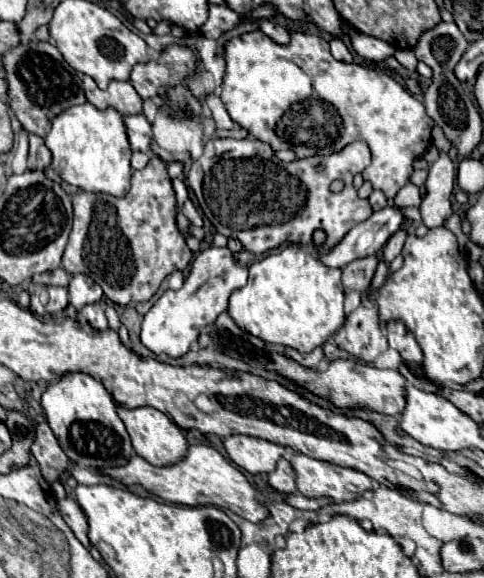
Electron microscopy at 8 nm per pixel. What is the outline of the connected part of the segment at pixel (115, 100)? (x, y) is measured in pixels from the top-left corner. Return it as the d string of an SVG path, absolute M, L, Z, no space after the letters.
M83 77L83 89L85 89L85 97L91 105L95 105L97 109L107 109L107 107L115 107L119 109L123 115L131 115L131 113L141 113L141 97L135 93L135 89L131 87L129 81L111 81L109 87L105 91L101 91L95 81L91 77Z

